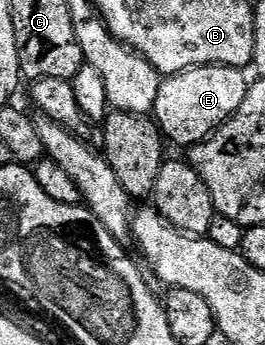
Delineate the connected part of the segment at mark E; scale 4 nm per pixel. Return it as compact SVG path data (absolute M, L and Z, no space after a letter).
M197 66L179 74L163 77L158 83L154 104L153 121L157 122L158 129L167 143L175 142L178 146L193 148L199 142L206 141L215 130L219 130L225 122L244 104L244 96L248 89L245 73L231 66Z

